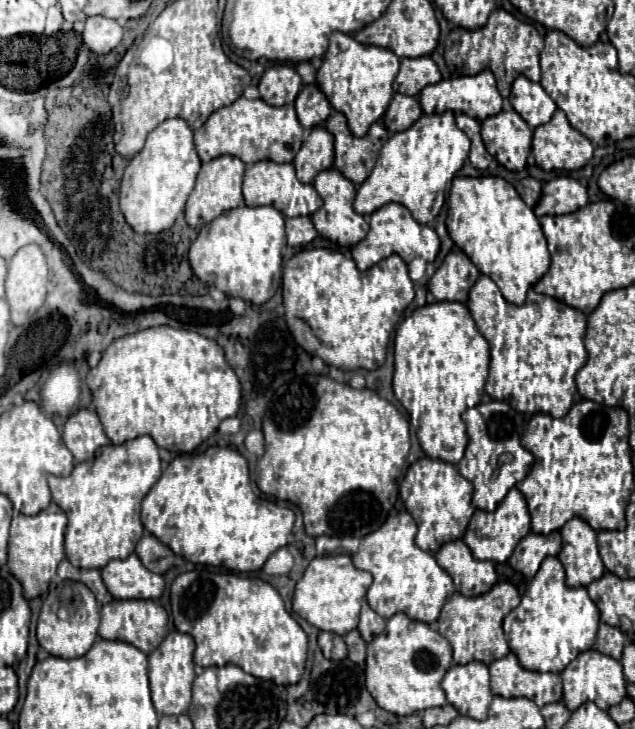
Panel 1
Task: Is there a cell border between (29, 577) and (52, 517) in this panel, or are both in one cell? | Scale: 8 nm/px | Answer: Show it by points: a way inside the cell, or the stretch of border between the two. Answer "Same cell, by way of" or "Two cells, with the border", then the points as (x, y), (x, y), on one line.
Same cell, by way of (39, 547)

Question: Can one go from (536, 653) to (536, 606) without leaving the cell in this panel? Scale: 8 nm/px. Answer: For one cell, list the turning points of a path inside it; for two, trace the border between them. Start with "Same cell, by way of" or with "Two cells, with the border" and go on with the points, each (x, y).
Same cell, by way of (555, 631)

